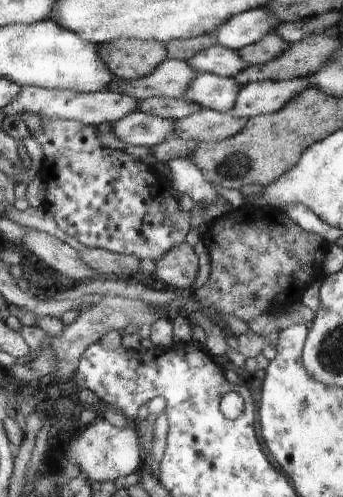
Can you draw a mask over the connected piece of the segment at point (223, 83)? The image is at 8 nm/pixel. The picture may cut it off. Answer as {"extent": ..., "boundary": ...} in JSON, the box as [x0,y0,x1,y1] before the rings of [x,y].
{"extent":[186,73,243,113],"boundary":[[[198,73],[186,90],[186,100],[200,104],[202,109],[228,113],[237,105],[243,85],[235,77]]]}

